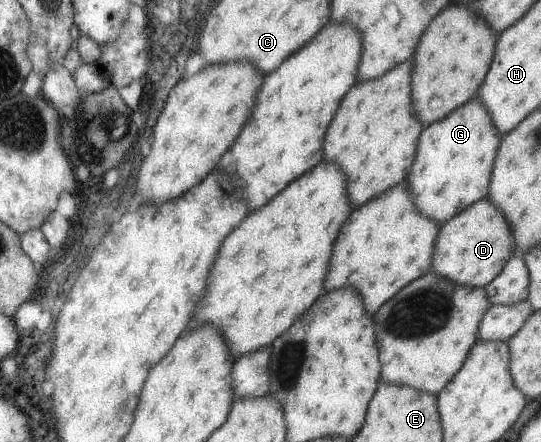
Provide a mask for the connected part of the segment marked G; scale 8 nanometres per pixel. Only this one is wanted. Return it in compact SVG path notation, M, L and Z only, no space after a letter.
M472 99L468 103L463 103L448 113L448 117L432 123L432 125L426 125L417 146L415 163L412 164L406 179L407 188L411 193L416 209L421 214L436 220L442 225L450 220L451 217L457 216L469 205L474 204L475 201L486 198L491 183L491 173L493 172L503 137L504 135L496 129L488 109L480 103L480 99Z

